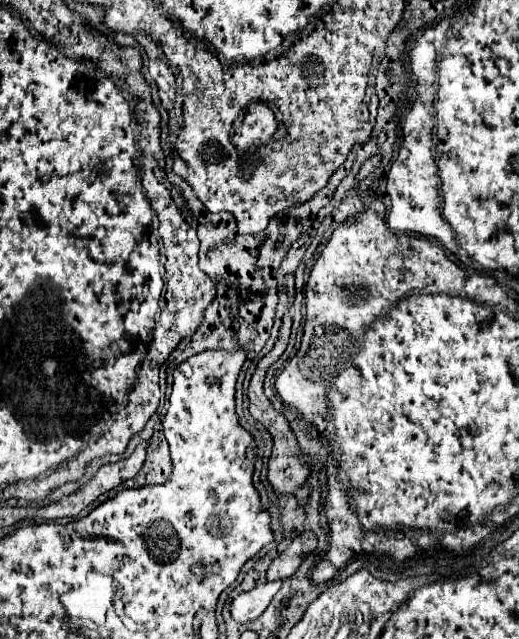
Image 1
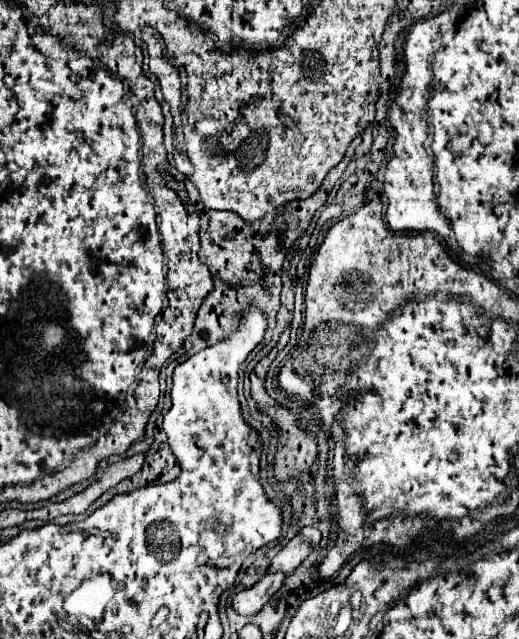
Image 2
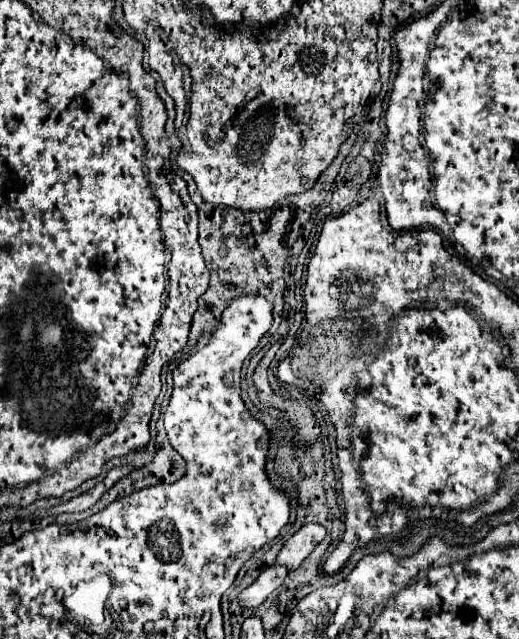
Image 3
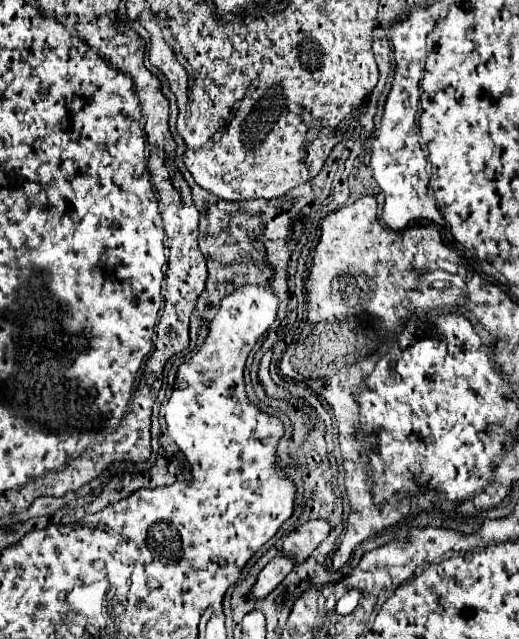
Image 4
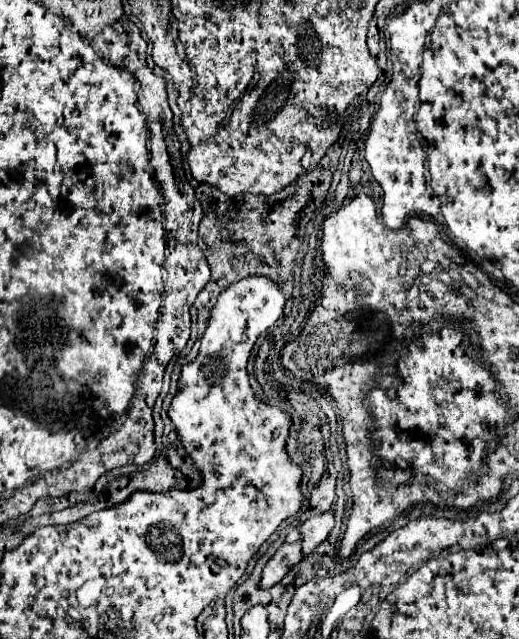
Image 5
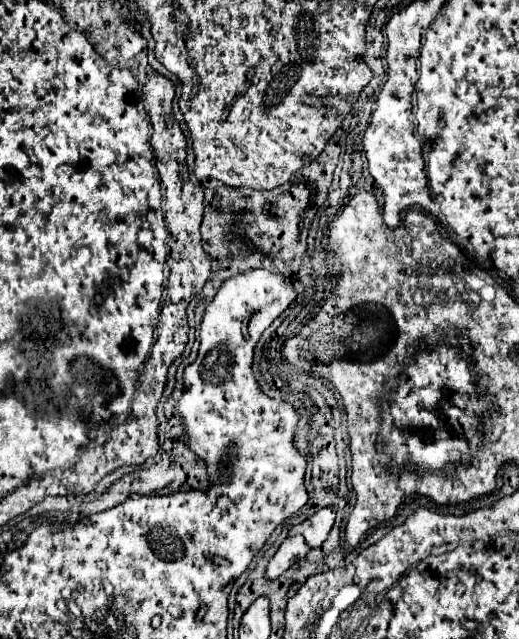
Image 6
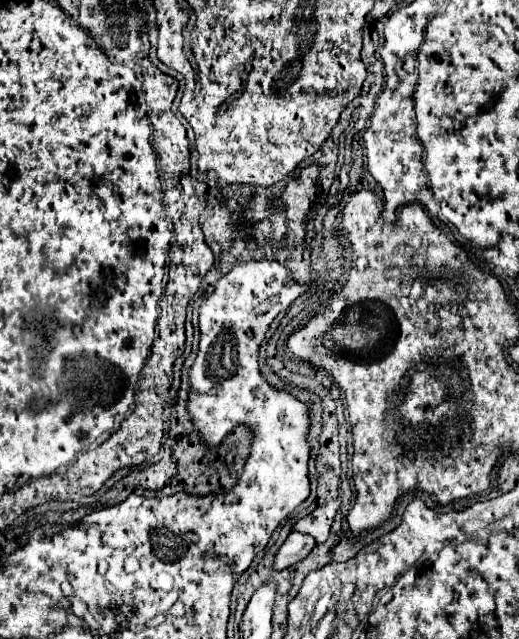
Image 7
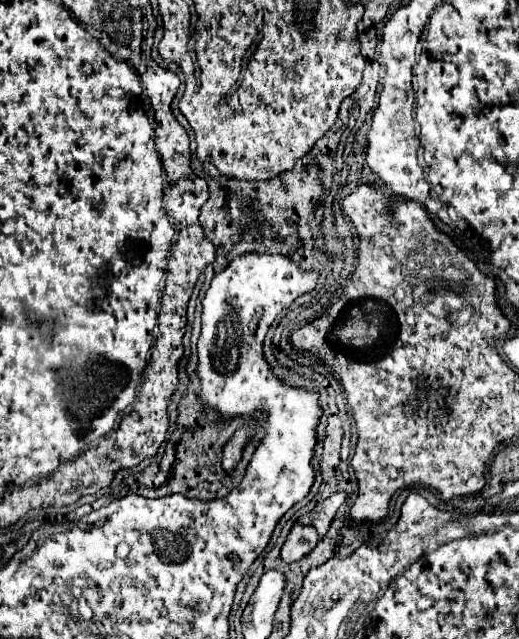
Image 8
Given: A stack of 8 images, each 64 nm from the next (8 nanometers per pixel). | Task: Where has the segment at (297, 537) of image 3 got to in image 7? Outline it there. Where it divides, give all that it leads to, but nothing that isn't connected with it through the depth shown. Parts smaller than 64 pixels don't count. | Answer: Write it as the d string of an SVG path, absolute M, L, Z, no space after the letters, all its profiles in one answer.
M334 498L334 500L328 500L328 502L320 504L314 512L310 512L304 518L300 518L294 524L294 530L314 536L318 544L324 542L328 538L328 532L330 532L330 526L332 526L332 518L334 518L336 510L340 508L340 502L342 502L340 498Z

